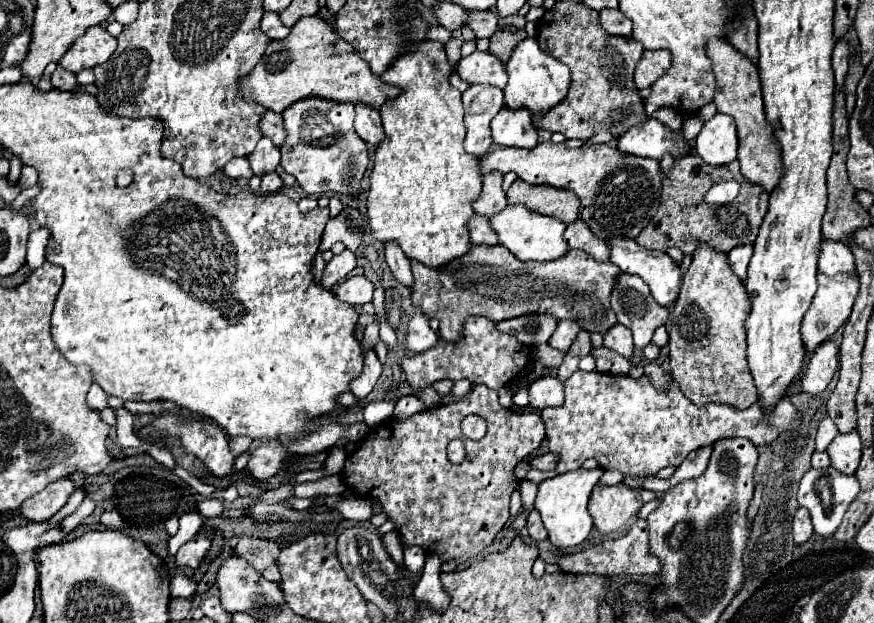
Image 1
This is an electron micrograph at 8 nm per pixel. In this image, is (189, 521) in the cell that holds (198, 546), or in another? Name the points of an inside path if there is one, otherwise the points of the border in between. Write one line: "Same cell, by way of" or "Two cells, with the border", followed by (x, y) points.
Two cells, with the border (175, 556), (184, 544), (187, 544), (199, 533)

